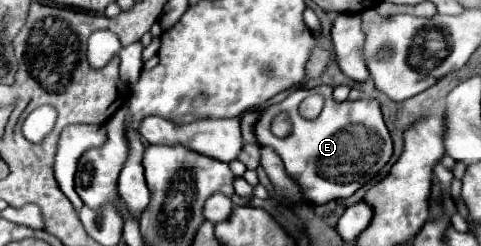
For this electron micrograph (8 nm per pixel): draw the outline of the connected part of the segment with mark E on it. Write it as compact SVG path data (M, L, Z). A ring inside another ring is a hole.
M333 86L299 88L291 92L283 102L269 106L255 124L255 138L259 146L269 146L281 156L285 170L293 180L297 180L297 184L305 192L307 202L311 204L325 204L329 200L353 196L389 162L393 154L393 140L383 122L379 102L335 102ZM309 94L321 94L325 98L325 108L315 120L305 120L297 110L301 100ZM279 112L287 112L293 122L293 132L287 138L275 138L269 130L271 120Z

